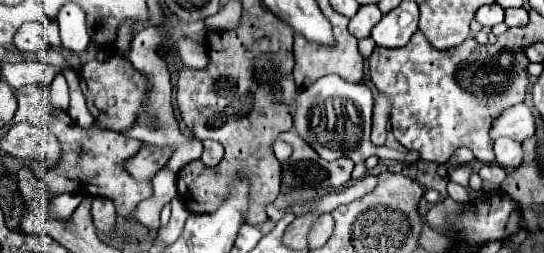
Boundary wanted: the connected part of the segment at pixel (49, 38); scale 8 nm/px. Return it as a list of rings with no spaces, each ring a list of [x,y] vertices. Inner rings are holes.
[[[48,22],[44,28],[44,36],[48,46],[60,46],[60,34],[58,34],[58,24],[56,22]]]

